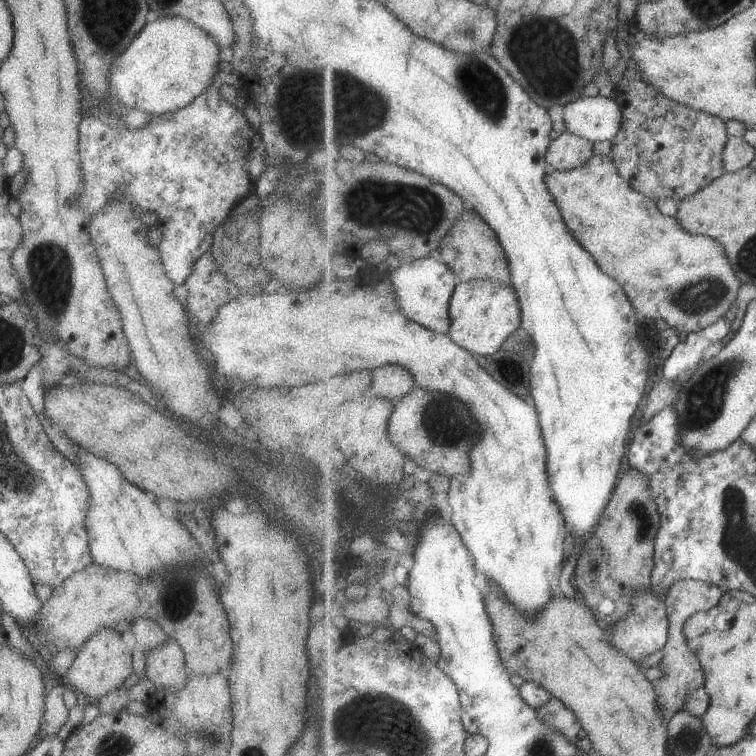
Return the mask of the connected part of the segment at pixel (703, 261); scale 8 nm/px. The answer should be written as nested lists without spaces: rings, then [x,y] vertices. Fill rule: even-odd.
[[[594,154],[583,166],[579,166],[573,170],[560,171],[549,169],[546,176],[546,184],[551,194],[553,194],[555,202],[557,202],[559,206],[559,210],[561,210],[562,216],[566,220],[567,226],[571,228],[571,232],[575,232],[575,238],[594,256],[594,259],[603,269],[603,272],[606,272],[611,278],[618,280],[620,285],[623,285],[627,296],[629,296],[629,300],[634,304],[640,317],[650,318],[654,321],[665,320],[671,328],[687,336],[715,324],[717,320],[727,314],[727,310],[733,306],[733,302],[737,301],[737,294],[739,294],[739,290],[741,290],[742,281],[740,281],[737,274],[733,272],[733,268],[731,268],[731,264],[729,264],[729,258],[725,256],[723,248],[719,246],[719,241],[715,240],[715,238],[711,238],[711,236],[705,236],[705,234],[691,234],[691,232],[687,232],[687,229],[683,228],[679,219],[661,212],[658,200],[637,192],[631,184],[623,178],[622,173],[619,172],[618,165],[615,164],[611,155]]]

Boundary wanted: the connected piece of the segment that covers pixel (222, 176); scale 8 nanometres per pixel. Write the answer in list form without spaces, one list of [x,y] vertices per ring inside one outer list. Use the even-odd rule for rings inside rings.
[[[219,71],[203,94],[175,112],[152,115],[145,128],[113,128],[97,122],[98,119],[92,114],[79,122],[77,150],[83,176],[83,192],[75,204],[81,206],[87,216],[93,216],[99,212],[99,208],[107,206],[115,194],[119,194],[142,212],[153,212],[163,234],[157,246],[159,258],[167,278],[177,285],[184,284],[199,256],[211,252],[213,229],[228,218],[227,214],[235,205],[253,192],[255,181],[263,174],[266,165],[266,150],[259,131],[252,128],[234,104],[221,98],[219,88],[223,84],[239,89],[239,74]]]

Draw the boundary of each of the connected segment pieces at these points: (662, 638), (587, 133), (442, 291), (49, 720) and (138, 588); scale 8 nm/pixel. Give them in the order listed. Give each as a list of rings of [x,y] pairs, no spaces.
[[[639,587],[635,598],[633,598],[633,610],[631,614],[621,619],[609,631],[611,644],[615,644],[617,648],[621,648],[623,652],[627,652],[627,656],[631,656],[636,664],[641,664],[641,658],[663,649],[669,640],[670,620],[667,616],[665,600],[657,596],[655,590],[647,590],[647,588]]]
[[[583,96],[564,107],[566,130],[592,143],[611,141],[621,130],[622,107],[611,97]]]
[[[434,258],[413,259],[409,264],[400,266],[392,272],[391,280],[397,292],[399,306],[409,320],[424,325],[435,332],[449,334],[452,328],[451,299],[461,282],[446,263]]]
[[[57,679],[57,684],[44,696],[44,713],[39,730],[39,737],[53,736],[67,720],[67,711],[63,702],[63,681]]]
[[[197,560],[191,566],[167,570],[167,574],[163,574],[161,578],[159,578],[159,572],[151,572],[151,576],[141,578],[135,574],[105,568],[92,562],[87,568],[71,574],[57,588],[51,589],[51,594],[47,600],[43,600],[39,614],[37,614],[37,622],[32,627],[38,639],[32,637],[30,633],[27,634],[34,648],[38,649],[40,655],[47,659],[64,649],[76,652],[87,638],[91,638],[96,632],[101,632],[103,629],[120,631],[126,623],[130,623],[134,618],[148,618],[156,622],[162,632],[169,639],[175,640],[181,647],[189,673],[199,674],[199,676],[211,676],[215,673],[225,674],[231,666],[228,620],[223,607],[219,604],[219,599],[211,588],[213,588],[213,578],[207,576],[203,564]]]

